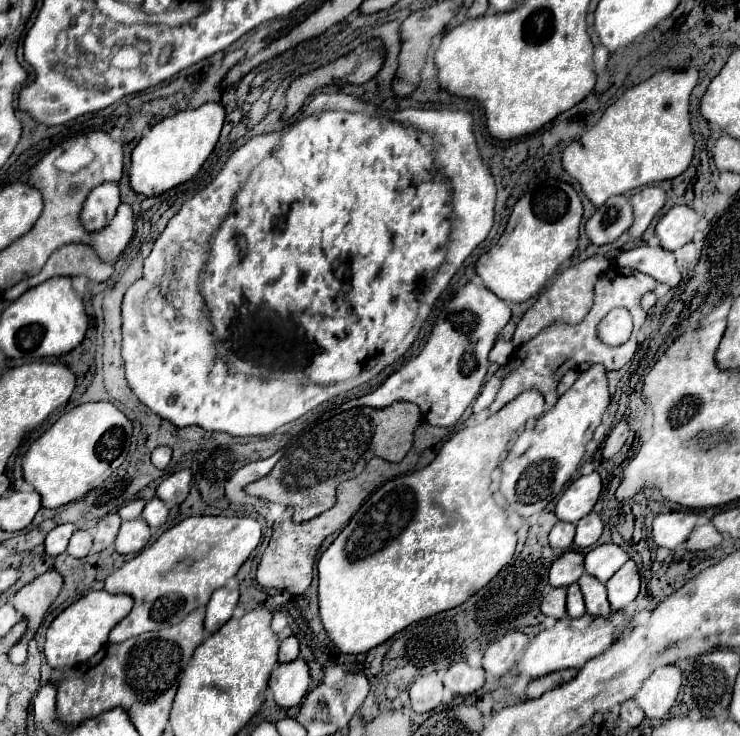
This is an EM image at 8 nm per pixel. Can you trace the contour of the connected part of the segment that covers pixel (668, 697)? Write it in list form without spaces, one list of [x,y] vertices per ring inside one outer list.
[[[676,665],[658,667],[634,695],[648,719],[664,719],[672,709],[682,685],[682,671]]]

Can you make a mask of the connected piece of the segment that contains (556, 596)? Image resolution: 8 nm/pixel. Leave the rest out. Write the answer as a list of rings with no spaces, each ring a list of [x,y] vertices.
[[[566,587],[552,589],[548,593],[548,597],[544,597],[544,601],[542,601],[542,613],[544,615],[552,615],[554,619],[566,617]]]

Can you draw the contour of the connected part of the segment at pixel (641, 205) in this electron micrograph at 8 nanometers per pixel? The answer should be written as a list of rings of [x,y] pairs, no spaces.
[[[644,187],[636,195],[632,195],[632,207],[634,207],[634,223],[628,229],[630,235],[642,235],[650,221],[656,217],[656,213],[664,207],[666,193],[660,187]]]

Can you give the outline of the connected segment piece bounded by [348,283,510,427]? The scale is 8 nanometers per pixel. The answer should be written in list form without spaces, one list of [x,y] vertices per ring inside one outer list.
[[[474,283],[464,285],[434,325],[434,331],[420,355],[392,373],[374,393],[358,397],[348,405],[382,409],[396,401],[410,401],[420,407],[428,425],[454,425],[480,393],[488,371],[488,353],[508,319],[510,307],[492,291]]]

